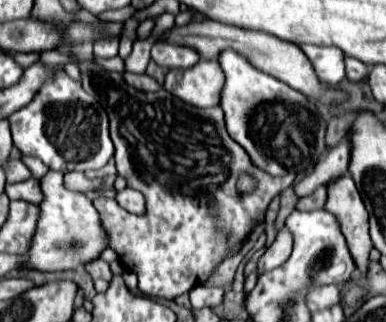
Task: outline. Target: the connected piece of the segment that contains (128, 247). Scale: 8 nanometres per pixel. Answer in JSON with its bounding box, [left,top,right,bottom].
[58,45,294,299]

